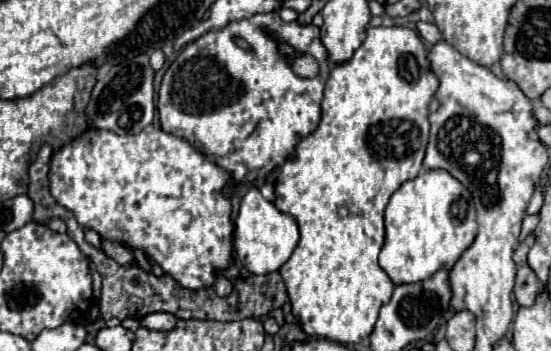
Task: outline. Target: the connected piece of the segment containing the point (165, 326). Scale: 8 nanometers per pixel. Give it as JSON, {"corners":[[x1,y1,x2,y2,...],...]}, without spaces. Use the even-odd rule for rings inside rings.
{"corners":[[167,312,149,314,141,320,141,326,149,328,149,330,173,330,173,326,177,326,177,316,167,314]]}

